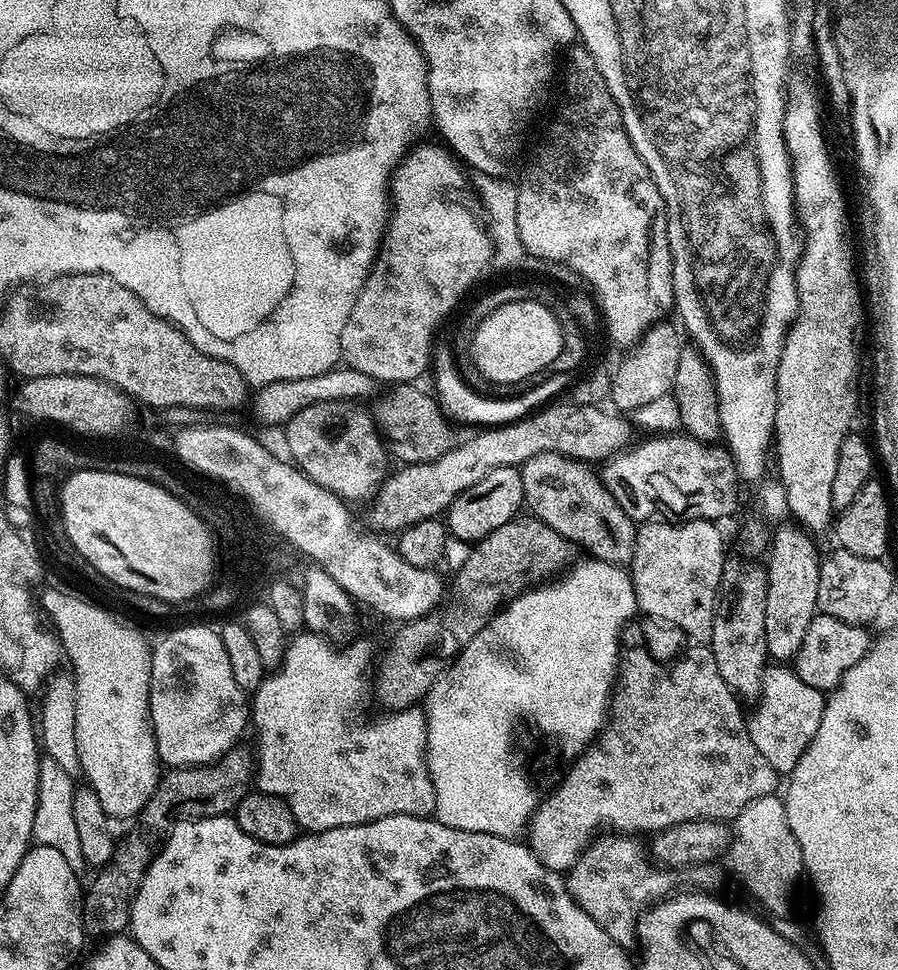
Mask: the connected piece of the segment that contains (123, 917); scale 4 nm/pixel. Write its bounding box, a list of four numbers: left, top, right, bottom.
[83,746,254,938]

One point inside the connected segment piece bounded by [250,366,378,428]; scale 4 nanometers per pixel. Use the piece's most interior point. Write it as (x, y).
(274, 404)

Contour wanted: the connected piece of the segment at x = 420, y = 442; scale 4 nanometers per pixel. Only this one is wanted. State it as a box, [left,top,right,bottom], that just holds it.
[370,383,458,464]

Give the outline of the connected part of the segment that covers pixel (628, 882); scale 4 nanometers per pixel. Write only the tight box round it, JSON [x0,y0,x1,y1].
[566,834,668,946]

